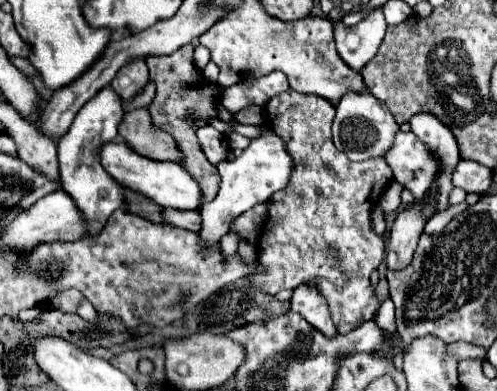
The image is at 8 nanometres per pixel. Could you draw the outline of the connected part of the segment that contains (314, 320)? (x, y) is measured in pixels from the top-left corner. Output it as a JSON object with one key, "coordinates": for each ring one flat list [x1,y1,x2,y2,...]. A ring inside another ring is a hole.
{"coordinates":[[298,286,294,290,292,310,302,314,314,328,318,328,324,336,334,336,336,328,330,318,328,302,324,302,324,296,320,296,318,290,312,290,312,286]]}

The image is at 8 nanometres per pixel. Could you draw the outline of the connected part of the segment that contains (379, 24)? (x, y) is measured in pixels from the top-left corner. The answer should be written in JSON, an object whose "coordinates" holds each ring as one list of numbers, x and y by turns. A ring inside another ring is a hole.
{"coordinates":[[382,10,370,14,370,18,356,26,336,26,336,48,340,58,354,70,360,70,380,48,386,32,386,20]]}

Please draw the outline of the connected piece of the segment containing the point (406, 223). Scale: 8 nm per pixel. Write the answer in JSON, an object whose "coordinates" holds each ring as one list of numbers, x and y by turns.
{"coordinates":[[422,202,410,204,406,210,398,212,388,238,388,254,386,264,390,270,402,270,412,262,412,254,416,250,418,238,424,232,428,218,422,214]]}

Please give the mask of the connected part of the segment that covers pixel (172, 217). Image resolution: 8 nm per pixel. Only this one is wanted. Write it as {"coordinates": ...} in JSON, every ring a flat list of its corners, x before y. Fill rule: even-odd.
{"coordinates":[[164,210,164,218,168,220,168,224,184,228,184,230,192,230,192,232,200,232,200,212,180,212,180,210]]}

